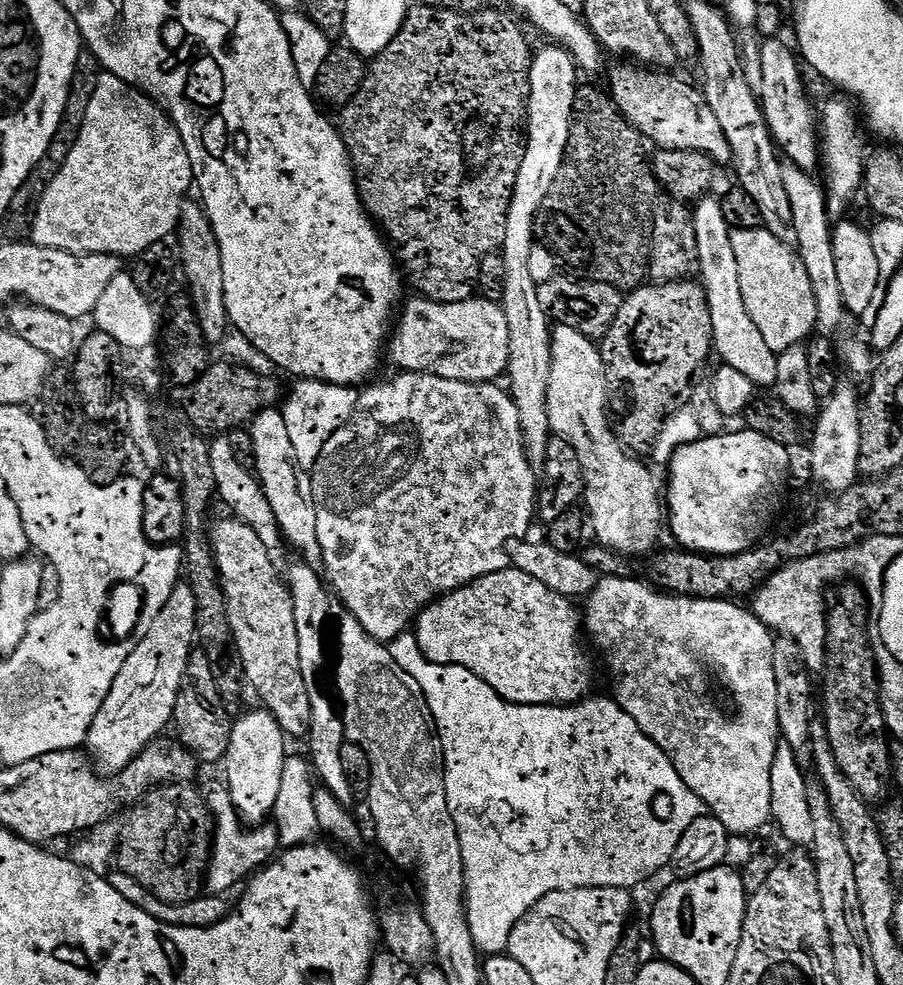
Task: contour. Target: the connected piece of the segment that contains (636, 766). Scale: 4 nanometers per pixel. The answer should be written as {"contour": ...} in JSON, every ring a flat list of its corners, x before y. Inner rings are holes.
{"contour":[[402,635,396,640,391,641,390,647,394,662,398,662,398,666,402,666,402,670,406,670,406,674,410,674,414,678,414,682,418,682,418,686,422,686,422,694,426,698,426,702,432,711,432,717,436,723,436,731,440,734,440,747,444,753,444,785,446,786,448,809,454,818,454,826,458,830,458,842,462,846,468,925,470,926,470,934,476,943,476,951,483,954,485,957,507,953,510,934,514,930,514,926,539,902,539,900,546,898,546,894,557,892,558,890,574,890,575,888,626,888,636,890,639,884,646,883,655,872,662,871,664,867,667,869,669,865,671,865,674,850,678,846,678,842,682,842,682,834,688,829,690,822,694,822,699,816,705,815,706,809,703,802,701,802,682,782,678,770,674,770,674,766,670,762,670,758,667,754,640,729,638,722,634,722,634,718,630,718,630,714,626,714,626,710,620,708,620,705,616,703,615,699,592,700,593,698,585,698,583,700,577,700,575,704,511,704,509,700,502,699,497,692,490,690,490,686,486,686,486,682,482,682,482,678,470,674,470,670,466,670,462,666,454,666,453,664,431,664,431,662,420,653,420,647,418,646,415,635]]}

